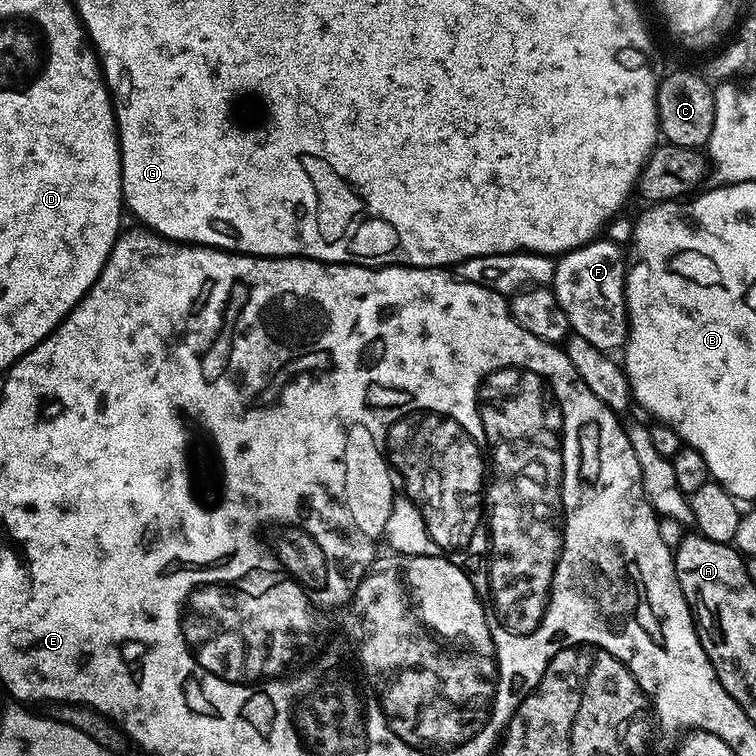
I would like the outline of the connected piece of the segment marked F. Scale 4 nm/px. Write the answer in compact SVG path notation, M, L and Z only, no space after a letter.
M597 238L581 248L565 252L555 261L556 273L552 275L550 288L555 292L558 302L566 312L571 331L586 338L590 345L607 354L623 349L628 342L628 303L624 297L624 278L626 275L626 256L616 244Z

